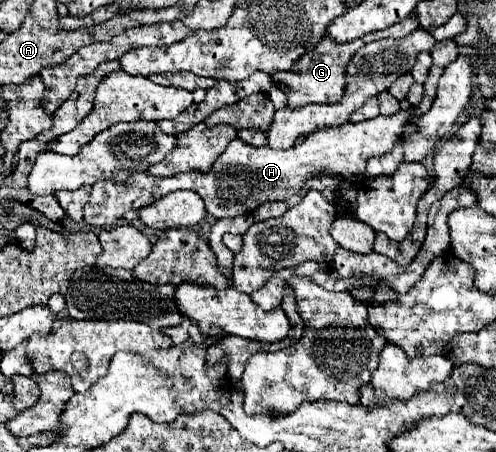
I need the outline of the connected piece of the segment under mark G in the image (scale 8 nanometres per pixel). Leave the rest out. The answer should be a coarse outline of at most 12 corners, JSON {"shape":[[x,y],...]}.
{"shape":[[407,17],[349,43],[323,37],[297,61],[273,73],[291,109],[335,103],[345,67],[365,43],[399,39],[419,27]]}

